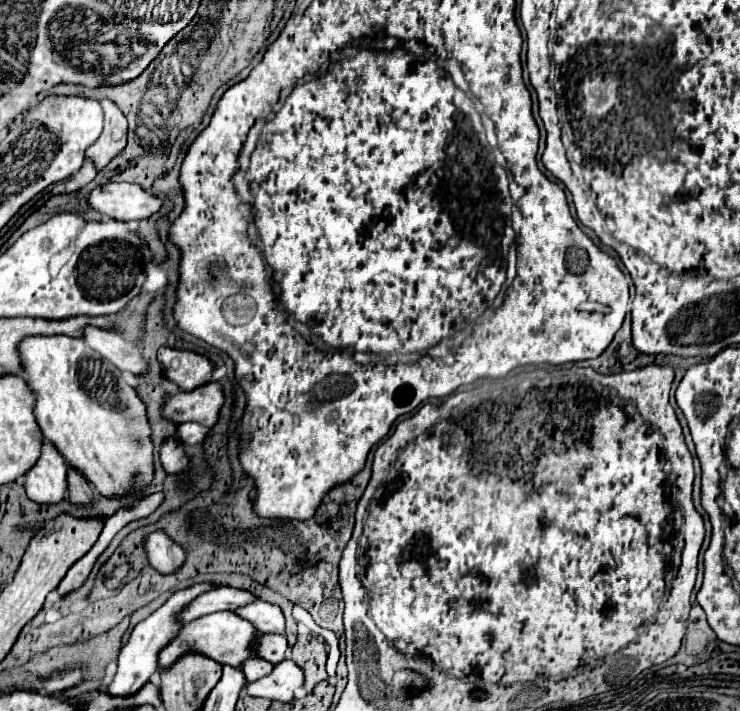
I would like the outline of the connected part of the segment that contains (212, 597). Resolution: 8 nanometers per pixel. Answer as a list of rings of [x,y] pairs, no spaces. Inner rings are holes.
[[[236,588],[208,590],[204,594],[200,594],[198,598],[194,598],[178,614],[178,622],[186,624],[186,622],[192,622],[194,618],[202,618],[202,616],[212,614],[212,612],[236,610],[236,606],[244,606],[246,602],[252,602],[252,600],[256,600],[256,598],[250,592],[246,592],[246,590],[236,590]]]

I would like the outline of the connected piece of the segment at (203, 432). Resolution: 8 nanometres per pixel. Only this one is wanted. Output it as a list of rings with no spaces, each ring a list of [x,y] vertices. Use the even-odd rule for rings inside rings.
[[[186,422],[186,424],[178,426],[178,438],[184,444],[202,444],[208,438],[208,432],[210,432],[210,428],[204,424],[198,424],[198,422]]]

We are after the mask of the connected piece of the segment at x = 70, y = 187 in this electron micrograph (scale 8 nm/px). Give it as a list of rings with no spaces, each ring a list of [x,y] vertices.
[[[84,162],[82,168],[72,178],[66,180],[66,192],[64,194],[72,194],[72,192],[84,188],[86,184],[90,184],[94,180],[94,176],[96,176],[96,170],[90,166],[90,162]]]

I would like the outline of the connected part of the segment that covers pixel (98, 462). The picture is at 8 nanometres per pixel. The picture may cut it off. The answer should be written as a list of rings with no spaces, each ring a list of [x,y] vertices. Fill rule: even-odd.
[[[30,336],[20,344],[26,384],[36,394],[36,420],[44,438],[106,498],[140,494],[154,478],[154,444],[146,406],[136,390],[122,378],[122,370],[106,362],[84,340],[66,336]]]

